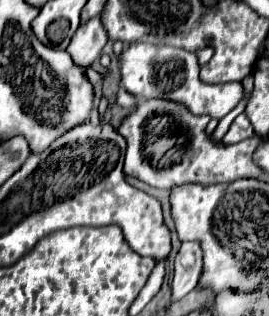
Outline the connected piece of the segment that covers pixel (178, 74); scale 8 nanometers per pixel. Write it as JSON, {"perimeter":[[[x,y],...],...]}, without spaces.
{"perimeter":[[[129,43],[121,57],[121,85],[137,99],[171,99],[189,107],[193,115],[211,115],[213,119],[223,119],[237,103],[239,93],[243,93],[241,83],[221,83],[205,85],[199,81],[199,67],[193,67],[195,53],[171,45],[153,43]]]}

